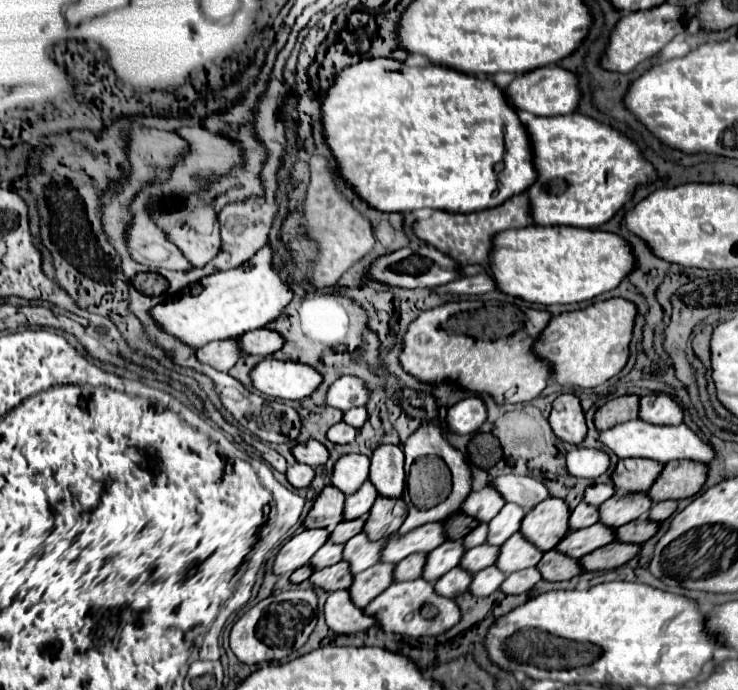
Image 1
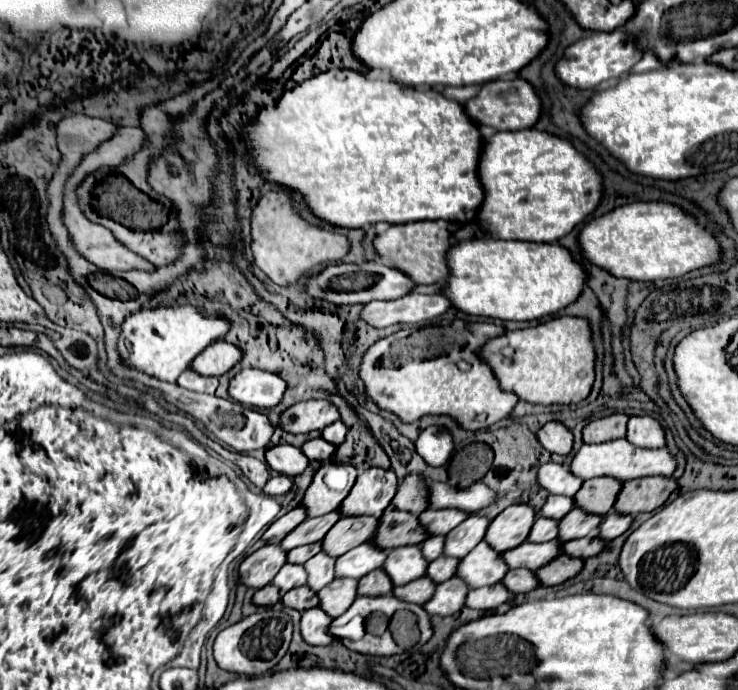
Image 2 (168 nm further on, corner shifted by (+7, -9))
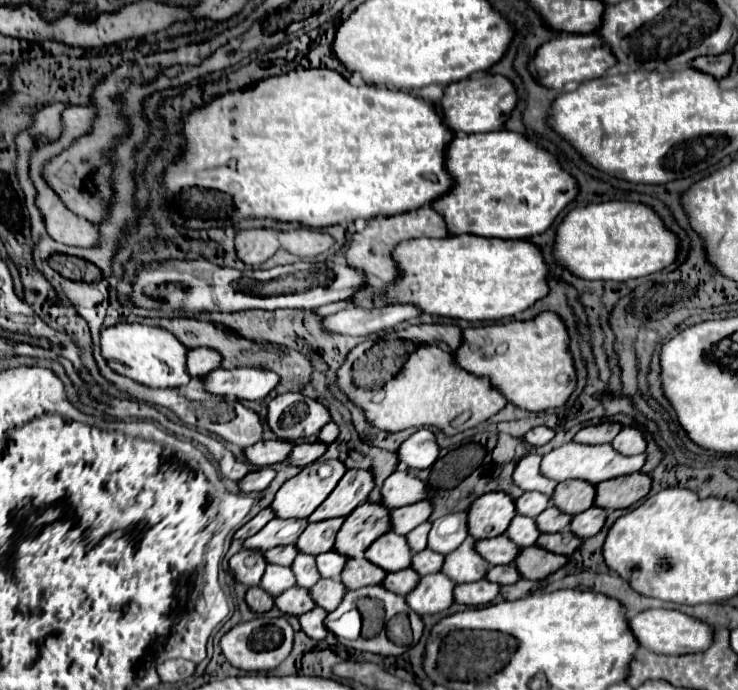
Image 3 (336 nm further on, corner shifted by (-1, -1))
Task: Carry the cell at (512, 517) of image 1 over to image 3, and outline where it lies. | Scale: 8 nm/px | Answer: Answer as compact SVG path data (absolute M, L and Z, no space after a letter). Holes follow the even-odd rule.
M448 513L432 521L432 529L428 533L428 549L448 555L450 551L458 549L466 535L466 513Z

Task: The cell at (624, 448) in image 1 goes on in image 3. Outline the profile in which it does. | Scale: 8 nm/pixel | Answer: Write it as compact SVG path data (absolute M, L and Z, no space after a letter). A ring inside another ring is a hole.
M566 443L562 447L552 449L550 453L542 455L540 461L540 475L552 479L552 481L566 481L566 479L582 479L588 481L592 485L612 479L612 477L620 477L620 475L628 475L634 471L640 471L644 465L644 455L636 455L636 457L620 457L620 453L616 453L610 445L574 445L574 443Z

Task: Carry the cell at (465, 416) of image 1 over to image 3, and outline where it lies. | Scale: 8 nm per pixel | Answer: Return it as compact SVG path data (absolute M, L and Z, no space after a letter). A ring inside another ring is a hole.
M418 429L406 441L400 443L396 457L398 469L428 469L438 459L438 445L434 433L428 429Z

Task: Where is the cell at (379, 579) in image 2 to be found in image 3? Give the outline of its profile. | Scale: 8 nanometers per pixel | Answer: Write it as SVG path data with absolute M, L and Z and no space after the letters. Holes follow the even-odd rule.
M362 557L348 559L342 573L340 573L340 579L346 589L360 589L366 585L378 585L384 581L384 577L386 577L384 569L372 565L370 561L366 561Z

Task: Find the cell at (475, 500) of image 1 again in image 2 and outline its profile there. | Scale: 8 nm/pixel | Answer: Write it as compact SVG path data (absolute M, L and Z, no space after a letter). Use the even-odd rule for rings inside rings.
M428 509L420 515L420 523L428 527L432 535L448 535L470 515L460 509Z

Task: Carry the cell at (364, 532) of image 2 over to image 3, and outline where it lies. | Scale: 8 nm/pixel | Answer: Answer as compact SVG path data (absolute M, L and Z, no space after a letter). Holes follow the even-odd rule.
M328 519L320 523L310 523L296 539L296 549L308 555L320 555L330 551L332 537L336 537L336 529L340 529L340 521L344 519Z

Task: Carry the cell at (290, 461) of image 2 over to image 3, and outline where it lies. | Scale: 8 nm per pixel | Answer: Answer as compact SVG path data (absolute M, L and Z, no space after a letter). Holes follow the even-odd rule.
M258 441L252 447L244 449L244 457L246 463L254 465L254 467L268 467L274 463L282 463L284 457L288 457L286 453L290 451L292 443L288 441Z

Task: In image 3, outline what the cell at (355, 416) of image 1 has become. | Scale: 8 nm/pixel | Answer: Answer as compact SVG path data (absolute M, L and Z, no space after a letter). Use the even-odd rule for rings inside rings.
M328 423L328 425L324 425L320 431L318 431L318 441L320 443L332 443L334 439L338 437L338 427L336 427L336 423Z

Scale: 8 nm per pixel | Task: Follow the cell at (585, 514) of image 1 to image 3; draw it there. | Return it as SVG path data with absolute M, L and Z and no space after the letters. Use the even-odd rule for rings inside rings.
M516 515L516 517L510 521L510 525L508 525L508 529L504 531L504 535L506 535L510 541L514 541L518 547L528 547L528 545L534 545L534 543L536 543L536 537L540 535L540 531L536 529L534 519Z

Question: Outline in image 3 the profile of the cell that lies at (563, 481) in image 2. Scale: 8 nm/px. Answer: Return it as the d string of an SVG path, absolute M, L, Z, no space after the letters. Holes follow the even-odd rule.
M536 453L524 455L512 471L512 481L522 491L538 491L550 495L552 489L556 487L556 481L548 481L546 477L540 477L538 467L540 467L540 455Z

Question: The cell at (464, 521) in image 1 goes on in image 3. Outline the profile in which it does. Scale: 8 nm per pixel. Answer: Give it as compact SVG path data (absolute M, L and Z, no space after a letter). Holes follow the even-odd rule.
M360 503L350 515L346 515L340 531L336 533L334 551L344 557L362 557L374 537L390 531L388 513L390 509L384 509L378 503Z

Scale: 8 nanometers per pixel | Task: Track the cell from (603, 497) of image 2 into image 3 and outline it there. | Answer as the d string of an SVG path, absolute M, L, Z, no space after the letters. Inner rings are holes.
M572 479L572 481L558 483L554 487L550 501L562 513L576 515L576 513L582 513L584 509L592 507L592 493L594 493L594 485Z

